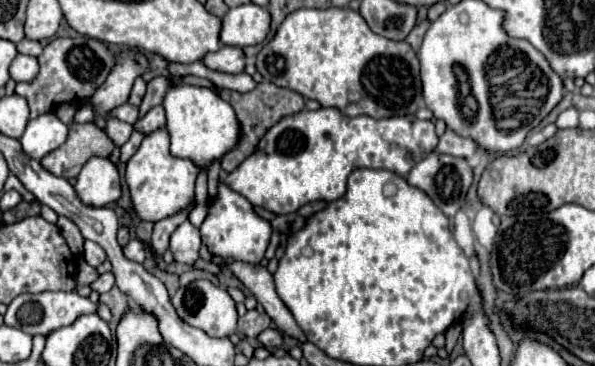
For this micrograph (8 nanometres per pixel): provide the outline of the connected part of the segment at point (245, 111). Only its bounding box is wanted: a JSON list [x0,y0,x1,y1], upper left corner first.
[220,81,304,173]

